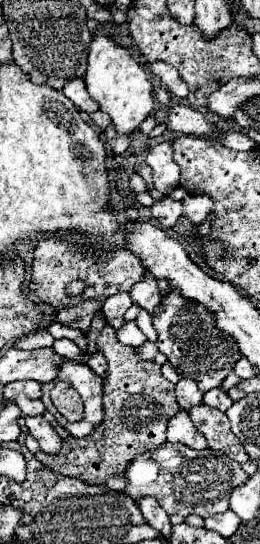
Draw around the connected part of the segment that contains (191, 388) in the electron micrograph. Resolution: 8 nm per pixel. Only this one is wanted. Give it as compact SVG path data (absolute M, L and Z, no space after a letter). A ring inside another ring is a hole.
M181 378L175 384L175 394L177 394L177 402L183 410L189 410L191 406L201 404L201 398L203 398L201 390L197 388L197 382L191 378Z

